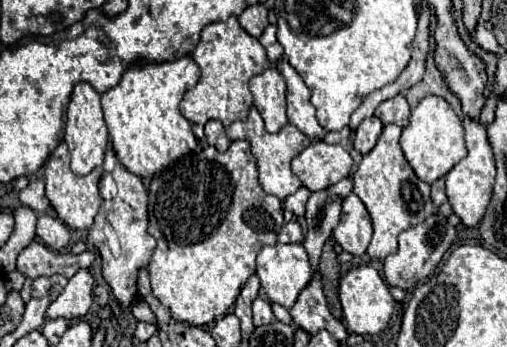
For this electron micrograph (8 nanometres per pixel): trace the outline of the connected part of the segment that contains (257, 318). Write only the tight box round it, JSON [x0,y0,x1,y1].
[253,298,277,326]

